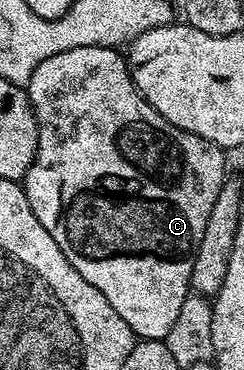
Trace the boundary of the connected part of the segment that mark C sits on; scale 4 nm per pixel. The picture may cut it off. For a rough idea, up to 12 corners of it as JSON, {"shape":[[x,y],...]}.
{"shape":[[123,51],[26,85],[22,187],[70,266],[167,341],[226,179]]}

